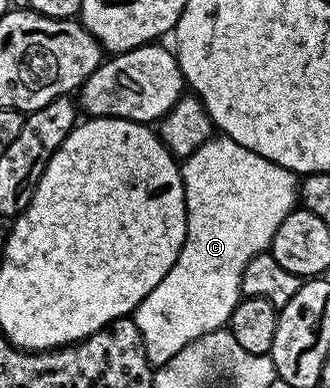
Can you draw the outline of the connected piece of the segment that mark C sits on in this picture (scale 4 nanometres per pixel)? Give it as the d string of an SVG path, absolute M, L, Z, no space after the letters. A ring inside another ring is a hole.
M223 135L212 136L202 147L183 158L179 170L186 199L186 239L174 267L170 267L162 283L142 299L134 314L148 362L153 367L174 359L174 355L178 355L182 347L194 343L194 339L227 326L234 307L242 300L240 284L246 263L271 246L274 231L282 227L282 219L298 205L297 174Z

